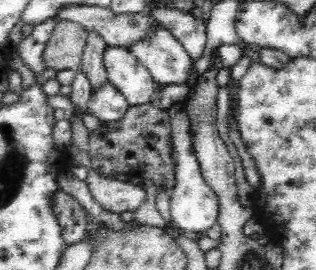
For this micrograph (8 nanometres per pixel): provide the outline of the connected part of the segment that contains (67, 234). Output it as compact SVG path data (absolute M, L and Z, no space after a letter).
M56 190L50 197L52 211L62 232L62 239L67 245L78 243L86 234L87 214L80 202L69 193Z

